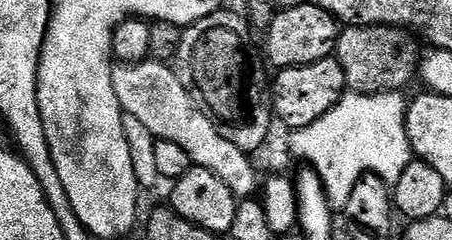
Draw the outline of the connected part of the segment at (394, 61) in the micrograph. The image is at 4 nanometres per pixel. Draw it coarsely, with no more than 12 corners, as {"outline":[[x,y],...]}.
{"outline":[[396,25],[342,28],[335,56],[355,93],[401,93],[418,38]]}

